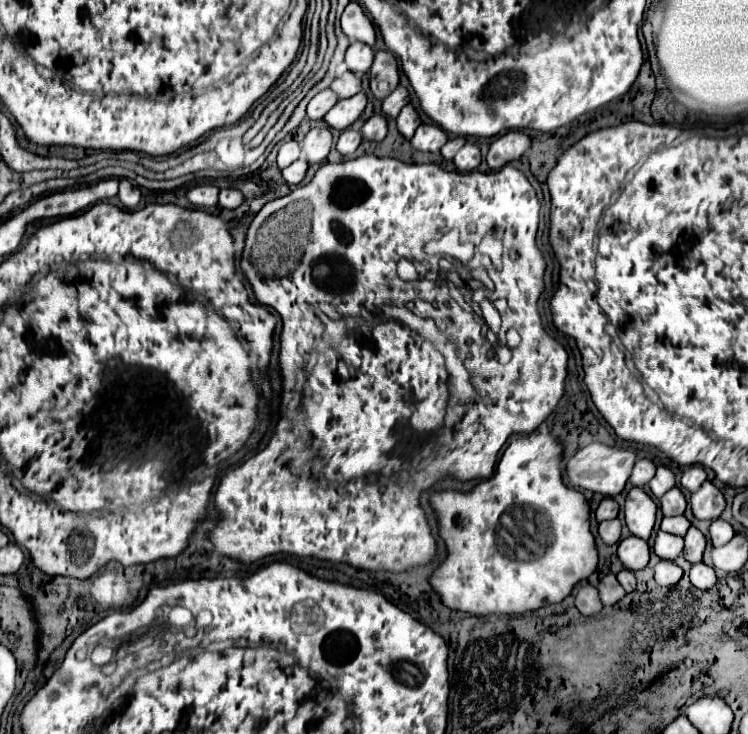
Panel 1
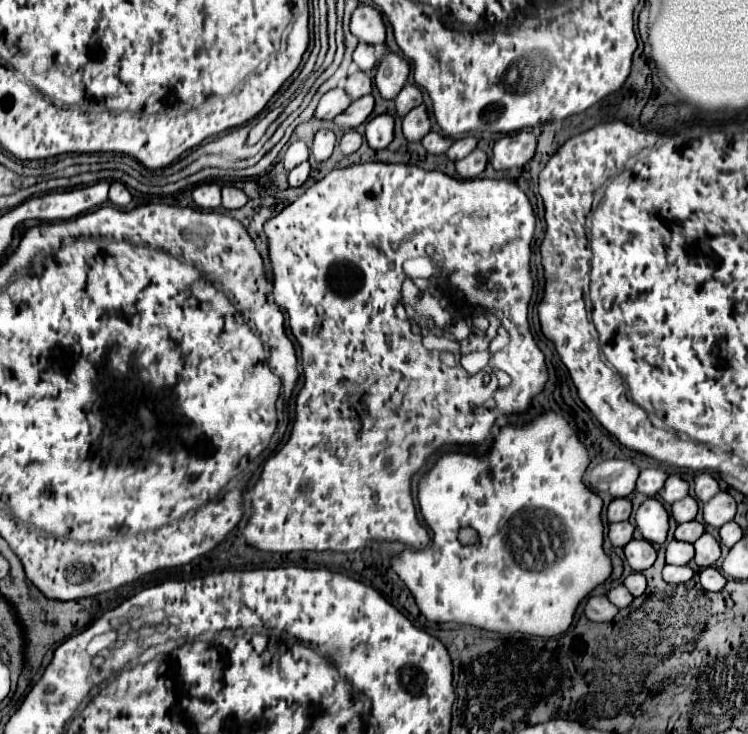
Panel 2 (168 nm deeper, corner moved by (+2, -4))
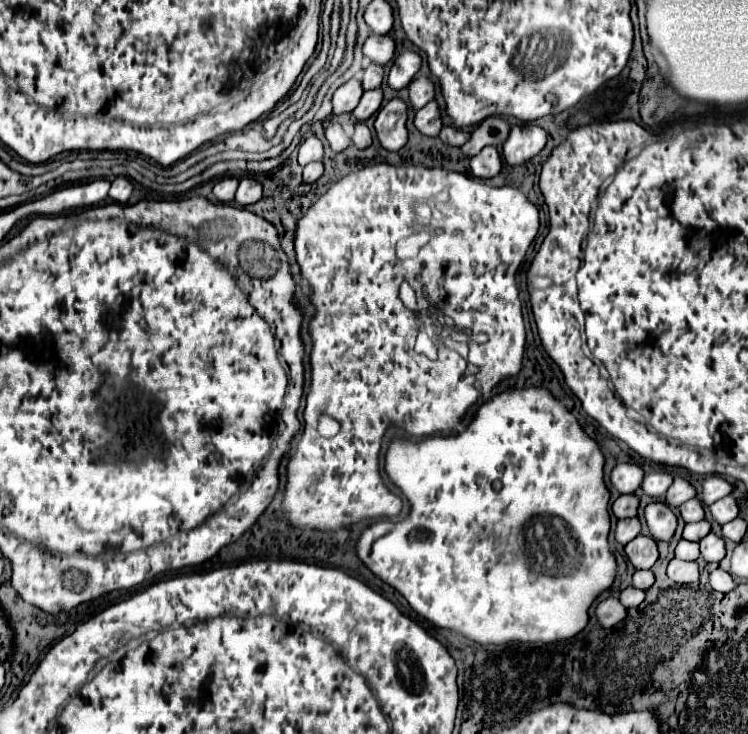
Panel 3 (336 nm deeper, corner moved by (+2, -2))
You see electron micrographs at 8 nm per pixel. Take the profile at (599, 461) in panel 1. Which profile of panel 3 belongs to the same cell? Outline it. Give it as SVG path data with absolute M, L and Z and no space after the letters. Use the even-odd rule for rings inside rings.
M617 464L611 472L611 484L619 494L633 494L643 480L643 470L637 464Z

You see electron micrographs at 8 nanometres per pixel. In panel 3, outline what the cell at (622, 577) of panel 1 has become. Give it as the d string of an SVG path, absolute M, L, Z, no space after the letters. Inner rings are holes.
M637 570L637 572L633 574L633 586L635 586L635 588L647 590L653 582L655 582L655 576L653 576L651 570Z

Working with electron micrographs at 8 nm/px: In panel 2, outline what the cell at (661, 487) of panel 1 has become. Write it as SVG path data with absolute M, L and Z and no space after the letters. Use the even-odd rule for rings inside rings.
M669 476L665 482L665 488L659 492L659 498L671 506L673 502L685 498L687 494L689 494L689 484L679 476Z

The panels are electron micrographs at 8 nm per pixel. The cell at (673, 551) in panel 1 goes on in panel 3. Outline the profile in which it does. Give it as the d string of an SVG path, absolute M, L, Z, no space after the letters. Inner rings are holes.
M679 540L677 548L675 548L675 558L697 560L699 558L699 544L697 542L689 542L689 540Z

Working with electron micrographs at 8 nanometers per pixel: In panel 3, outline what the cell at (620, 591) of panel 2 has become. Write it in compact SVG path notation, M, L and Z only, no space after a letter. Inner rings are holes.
M633 586L625 588L625 590L621 592L621 596L619 596L619 600L621 600L621 604L623 604L625 608L639 606L639 604L643 602L643 598L645 598L645 592L643 592L643 590L637 590L637 588L633 588Z

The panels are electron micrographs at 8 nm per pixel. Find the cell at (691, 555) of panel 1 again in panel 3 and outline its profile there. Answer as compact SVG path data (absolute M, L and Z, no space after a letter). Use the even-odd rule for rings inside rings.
M713 532L707 534L701 542L701 558L705 562L721 562L723 556L725 556L725 544L723 544L723 538L715 536Z

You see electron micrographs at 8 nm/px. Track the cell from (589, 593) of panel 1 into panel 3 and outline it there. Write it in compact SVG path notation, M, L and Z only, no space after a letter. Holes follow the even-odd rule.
M613 596L601 600L601 602L597 604L597 608L595 608L597 622L599 622L603 628L615 626L617 622L621 622L621 620L625 618L625 614L627 614L625 606L623 606L617 598L613 598Z

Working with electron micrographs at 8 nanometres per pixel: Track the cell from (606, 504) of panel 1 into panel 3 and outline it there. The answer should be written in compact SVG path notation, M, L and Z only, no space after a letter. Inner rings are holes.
M627 494L627 496L619 496L611 510L617 518L633 518L637 514L637 506L639 506L639 498L633 496L633 494Z

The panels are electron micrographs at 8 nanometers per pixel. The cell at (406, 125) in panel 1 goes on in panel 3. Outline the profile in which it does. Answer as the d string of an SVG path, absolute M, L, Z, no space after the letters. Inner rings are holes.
M429 102L421 110L417 110L413 124L423 136L437 136L441 130L441 114L437 102Z

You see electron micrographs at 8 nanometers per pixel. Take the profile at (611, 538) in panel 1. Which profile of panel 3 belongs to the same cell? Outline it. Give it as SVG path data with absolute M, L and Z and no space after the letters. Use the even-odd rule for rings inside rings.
M625 518L625 520L619 520L617 526L615 526L615 540L625 546L625 544L631 542L639 532L641 532L639 520L637 520L637 518Z

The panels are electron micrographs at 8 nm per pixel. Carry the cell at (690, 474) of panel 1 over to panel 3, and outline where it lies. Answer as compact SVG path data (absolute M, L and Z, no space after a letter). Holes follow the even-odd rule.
M715 474L703 478L703 494L701 494L703 504L709 506L727 494L731 494L731 484L725 478L715 476Z

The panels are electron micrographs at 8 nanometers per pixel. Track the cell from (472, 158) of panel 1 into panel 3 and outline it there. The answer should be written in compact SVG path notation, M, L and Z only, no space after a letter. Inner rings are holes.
M485 146L479 154L475 154L469 160L471 172L475 178L491 178L497 176L501 170L501 160L499 160L499 152L495 146Z

